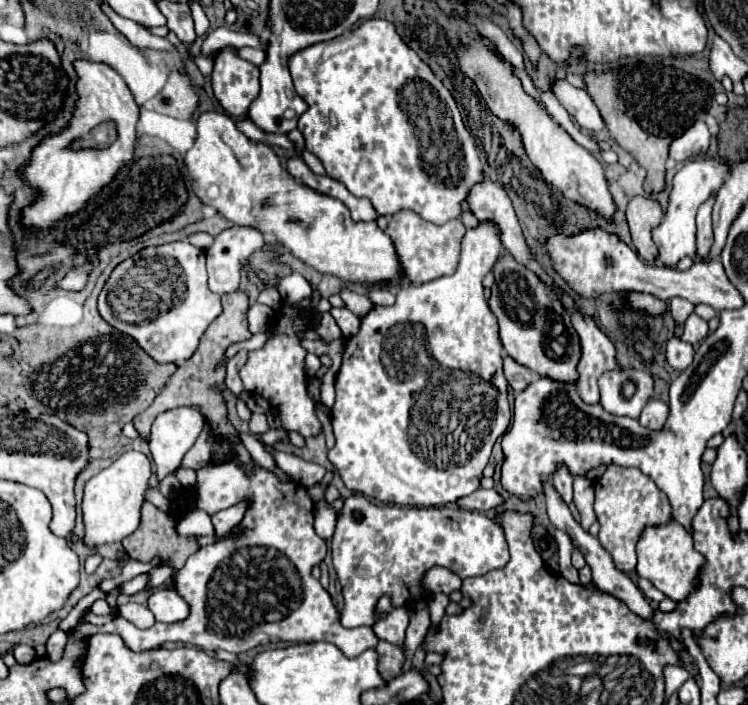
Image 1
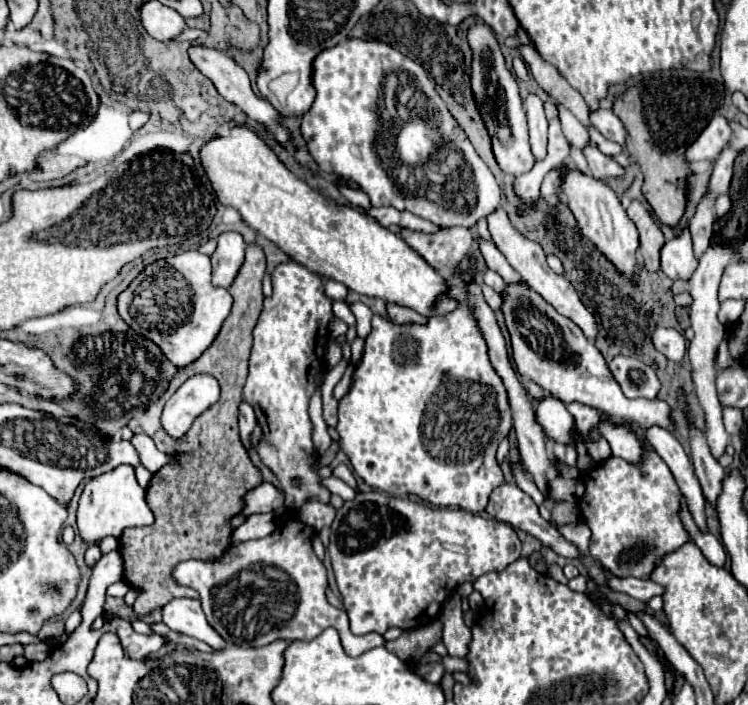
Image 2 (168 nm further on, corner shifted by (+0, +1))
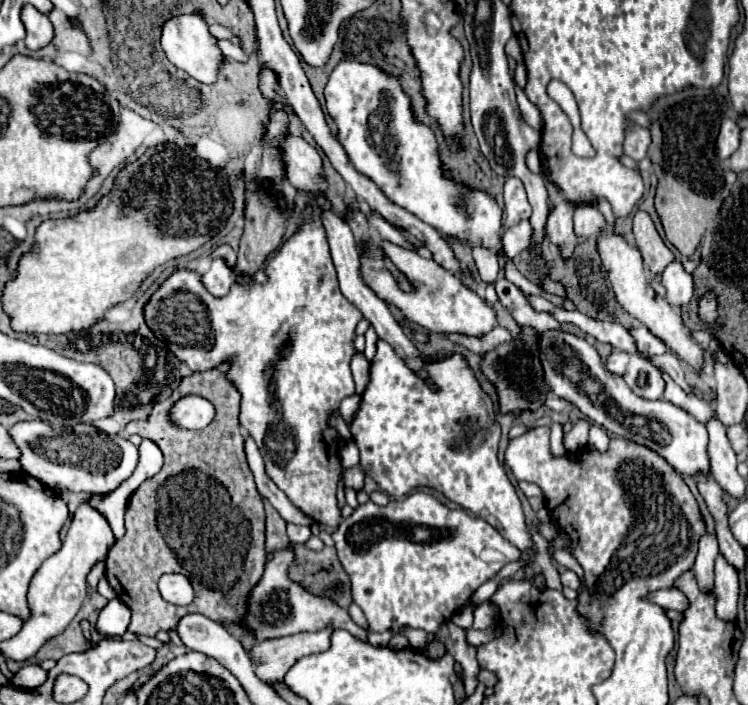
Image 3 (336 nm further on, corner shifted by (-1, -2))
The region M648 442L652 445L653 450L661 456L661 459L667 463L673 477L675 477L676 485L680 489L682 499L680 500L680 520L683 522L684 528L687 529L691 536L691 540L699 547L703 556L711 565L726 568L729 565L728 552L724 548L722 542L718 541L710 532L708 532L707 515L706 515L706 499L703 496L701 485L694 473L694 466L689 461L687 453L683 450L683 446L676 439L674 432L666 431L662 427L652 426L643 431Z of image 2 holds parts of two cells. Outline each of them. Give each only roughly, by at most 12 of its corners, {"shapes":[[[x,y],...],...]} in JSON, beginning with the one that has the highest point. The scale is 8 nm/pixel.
{"shapes":[[[643,431],[667,463],[694,523],[708,533],[706,499],[674,432]],[[680,500],[680,520],[711,565],[728,567],[726,548],[710,532],[695,525]]]}

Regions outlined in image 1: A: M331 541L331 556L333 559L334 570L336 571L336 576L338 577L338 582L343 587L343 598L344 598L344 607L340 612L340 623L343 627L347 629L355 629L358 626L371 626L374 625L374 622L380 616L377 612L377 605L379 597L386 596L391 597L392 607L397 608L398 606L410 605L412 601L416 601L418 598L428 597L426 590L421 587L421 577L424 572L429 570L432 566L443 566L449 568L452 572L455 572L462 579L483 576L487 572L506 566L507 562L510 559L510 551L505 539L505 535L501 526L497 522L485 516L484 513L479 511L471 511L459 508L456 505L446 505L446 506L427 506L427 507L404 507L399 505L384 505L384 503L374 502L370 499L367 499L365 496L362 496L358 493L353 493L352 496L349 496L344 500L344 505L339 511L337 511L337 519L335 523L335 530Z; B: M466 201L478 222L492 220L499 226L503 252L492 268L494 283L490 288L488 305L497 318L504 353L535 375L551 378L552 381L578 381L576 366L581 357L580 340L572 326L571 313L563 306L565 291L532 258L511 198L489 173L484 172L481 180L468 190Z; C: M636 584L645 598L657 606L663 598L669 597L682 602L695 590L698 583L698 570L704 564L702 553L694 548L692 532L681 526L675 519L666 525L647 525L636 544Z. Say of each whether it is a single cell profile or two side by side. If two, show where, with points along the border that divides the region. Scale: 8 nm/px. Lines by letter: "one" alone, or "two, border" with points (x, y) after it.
A: one
B: two, border (503, 252), (509, 253), (516, 261), (532, 269), (549, 284), (555, 283)
C: two, border (637, 577), (644, 577), (666, 596)

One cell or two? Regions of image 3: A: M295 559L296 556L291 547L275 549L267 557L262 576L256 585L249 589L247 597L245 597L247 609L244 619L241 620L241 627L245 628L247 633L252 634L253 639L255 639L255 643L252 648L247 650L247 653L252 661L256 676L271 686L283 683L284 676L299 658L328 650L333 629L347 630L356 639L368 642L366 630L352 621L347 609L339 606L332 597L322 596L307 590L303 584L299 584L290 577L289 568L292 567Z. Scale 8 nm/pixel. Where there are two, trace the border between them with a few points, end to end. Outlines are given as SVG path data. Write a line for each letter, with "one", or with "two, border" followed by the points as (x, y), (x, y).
A: two, border (332, 629), (327, 626), (317, 631), (299, 631), (291, 635), (255, 641)

